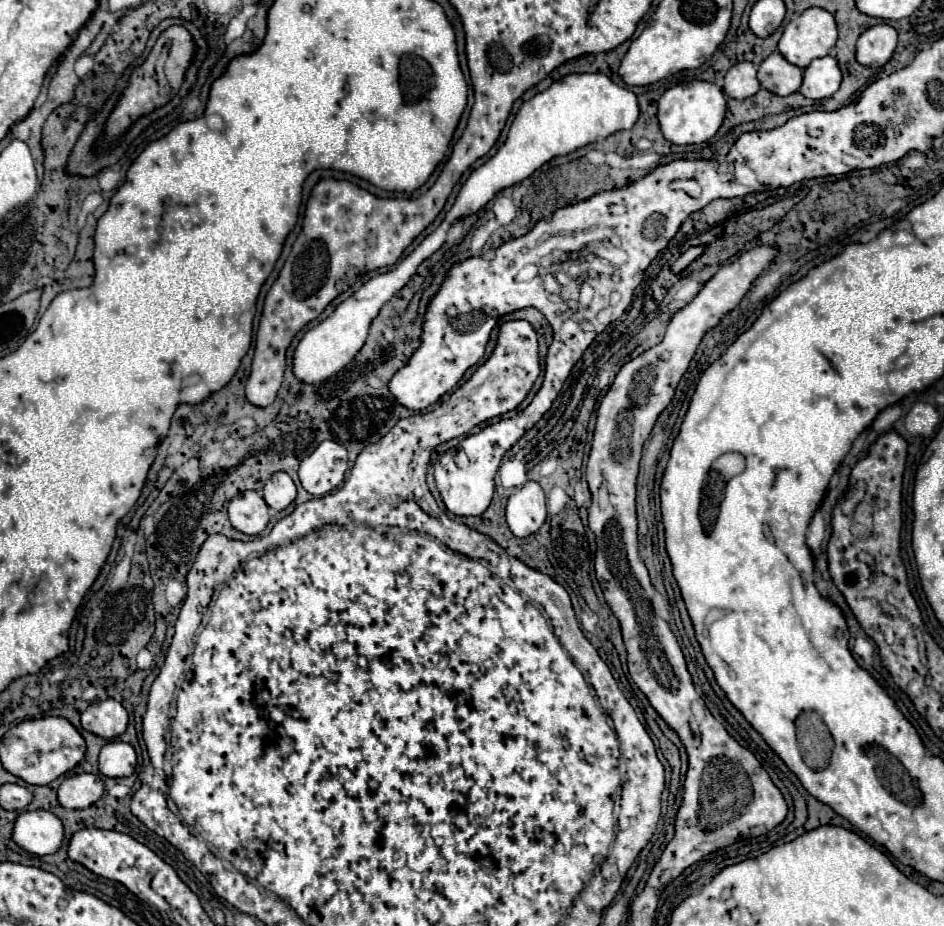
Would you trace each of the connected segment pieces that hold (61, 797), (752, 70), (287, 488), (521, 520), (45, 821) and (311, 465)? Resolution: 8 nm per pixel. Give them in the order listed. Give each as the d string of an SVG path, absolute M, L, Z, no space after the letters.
M70 775L58 787L58 801L66 809L86 809L104 793L104 783L98 775Z
M750 61L736 63L724 77L724 93L734 99L752 97L760 89L760 81L756 77L756 65Z
M274 473L264 485L264 501L274 511L286 509L296 497L296 485L288 473Z
M528 481L508 499L506 523L516 537L528 537L542 527L546 521L544 499L544 491L536 481Z
M24 811L16 819L12 839L34 855L50 855L64 843L64 825L50 811Z
M326 440L302 461L298 469L300 483L310 495L322 497L342 483L346 463L348 451L338 441Z

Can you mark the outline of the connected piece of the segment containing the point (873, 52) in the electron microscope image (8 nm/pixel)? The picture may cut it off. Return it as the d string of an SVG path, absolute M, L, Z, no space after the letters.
M880 23L864 31L856 43L856 59L866 67L882 67L892 57L898 45L898 31L888 25Z

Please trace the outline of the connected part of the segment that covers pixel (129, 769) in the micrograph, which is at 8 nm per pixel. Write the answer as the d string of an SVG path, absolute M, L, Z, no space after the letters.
M110 741L100 751L100 773L106 777L130 777L138 765L132 745L122 741Z

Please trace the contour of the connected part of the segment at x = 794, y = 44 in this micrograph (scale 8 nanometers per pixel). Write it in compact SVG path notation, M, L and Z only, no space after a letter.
M810 7L786 25L778 51L792 65L804 69L810 61L832 53L836 39L836 21L832 13L820 7Z

